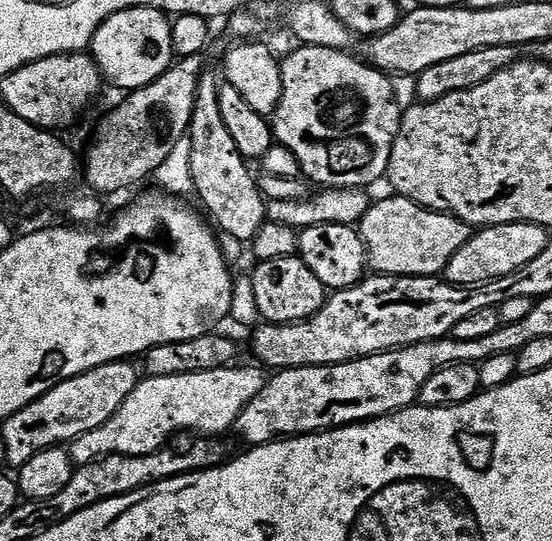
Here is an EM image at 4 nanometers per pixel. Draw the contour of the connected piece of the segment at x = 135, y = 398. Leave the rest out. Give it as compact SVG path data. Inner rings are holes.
M238 368L139 380L136 391L124 399L120 411L116 411L108 423L96 427L96 431L88 431L82 437L77 437L69 446L75 466L87 465L98 457L113 453L148 455L183 431L193 431L198 435L222 435L225 429L233 430L234 420L240 411L244 411L244 407L248 407L248 403L260 395L268 380L261 368Z

